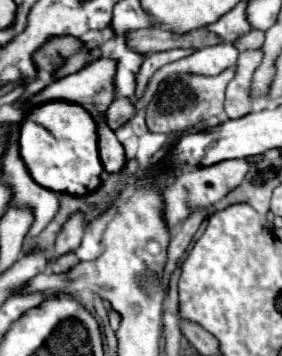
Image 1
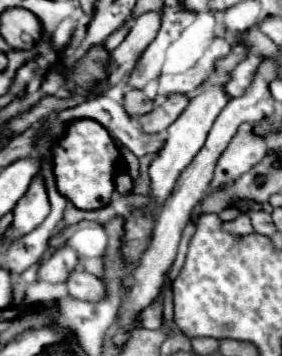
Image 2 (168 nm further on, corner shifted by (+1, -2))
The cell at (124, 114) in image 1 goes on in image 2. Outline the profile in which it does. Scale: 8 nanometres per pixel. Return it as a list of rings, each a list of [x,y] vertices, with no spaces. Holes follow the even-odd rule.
[[[129,90],[125,94],[125,100],[123,100],[123,106],[125,106],[125,112],[129,116],[139,116],[139,114],[147,114],[149,110],[153,110],[153,100],[149,100],[143,90]]]

